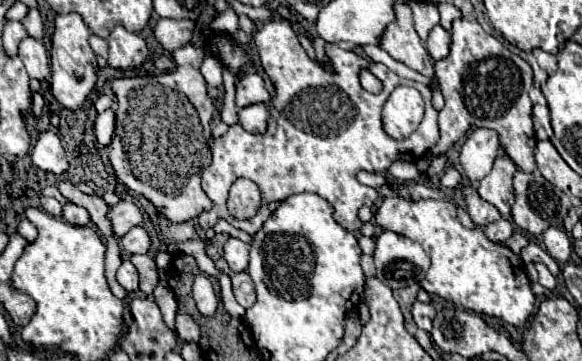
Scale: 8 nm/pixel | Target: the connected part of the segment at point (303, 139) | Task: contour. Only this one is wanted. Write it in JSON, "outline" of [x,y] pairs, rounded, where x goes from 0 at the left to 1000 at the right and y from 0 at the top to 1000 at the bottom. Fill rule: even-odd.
{"outline":[[[473,50],[473,55],[459,61],[448,83],[438,89],[435,111],[438,111],[445,155],[448,155],[452,194],[462,211],[462,222],[469,227],[469,238],[473,238],[473,266],[459,288],[462,310],[466,310],[462,355],[459,355],[455,371],[428,371],[428,366],[421,366],[407,343],[407,349],[397,349],[387,377],[369,382],[363,393],[366,449],[349,476],[349,526],[369,560],[369,571],[366,571],[363,587],[349,587],[338,604],[342,626],[349,637],[356,637],[356,632],[366,632],[376,609],[390,609],[397,626],[414,632],[414,637],[428,643],[431,654],[438,654],[448,637],[452,615],[462,604],[462,576],[459,576],[462,560],[490,554],[490,548],[497,548],[500,537],[510,537],[510,532],[541,532],[541,537],[548,537],[552,548],[558,548],[572,571],[576,609],[593,637],[600,637],[600,643],[617,637],[620,632],[620,609],[613,598],[613,582],[620,571],[641,571],[651,554],[651,532],[641,526],[641,521],[634,521],[634,515],[624,515],[613,499],[613,476],[617,471],[627,471],[627,476],[662,476],[679,443],[716,449],[751,393],[754,343],[751,343],[751,305],[744,305],[744,294],[741,294],[741,249],[730,233],[689,222],[682,205],[675,205],[672,194],[665,194],[665,183],[634,172],[631,161],[613,155],[603,139],[589,139],[579,122],[562,122],[562,161],[576,183],[576,199],[565,199],[552,172],[538,172],[524,150],[524,139],[514,122],[510,94],[497,72],[497,61],[486,55],[486,50]],[[620,188],[634,188],[658,227],[658,255],[655,260],[637,260],[637,255],[631,255],[631,249],[620,244],[620,233],[617,233],[617,194]],[[682,233],[699,233],[699,238],[716,244],[723,255],[727,277],[730,277],[730,327],[727,327],[727,338],[710,366],[710,377],[699,377],[692,388],[679,388],[679,382],[665,377],[662,360],[655,355],[655,305],[658,305],[658,288],[665,283],[668,260],[675,255],[675,244]],[[407,493],[428,493],[428,499],[442,504],[442,515],[448,526],[448,543],[452,543],[452,565],[448,565],[445,593],[435,598],[431,609],[418,609],[418,615],[407,615],[390,587],[390,576],[387,576],[390,532],[393,532],[400,499],[407,499]]]}

